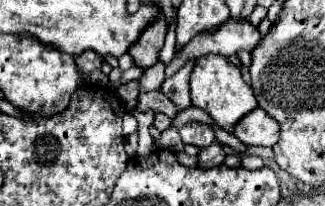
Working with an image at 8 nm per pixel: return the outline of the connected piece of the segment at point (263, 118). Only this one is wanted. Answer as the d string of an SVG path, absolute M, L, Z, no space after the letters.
M260 107L254 109L236 125L234 135L244 145L260 145L260 147L274 147L280 139L280 125Z

